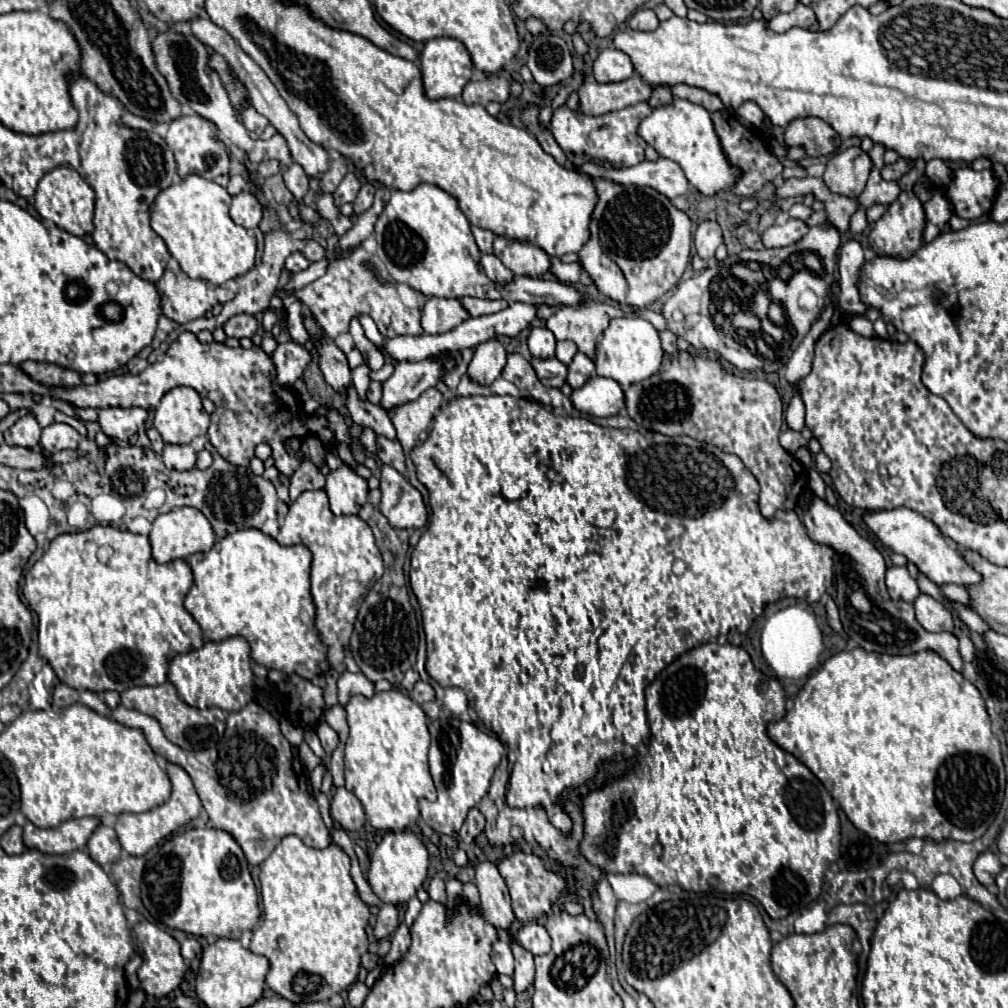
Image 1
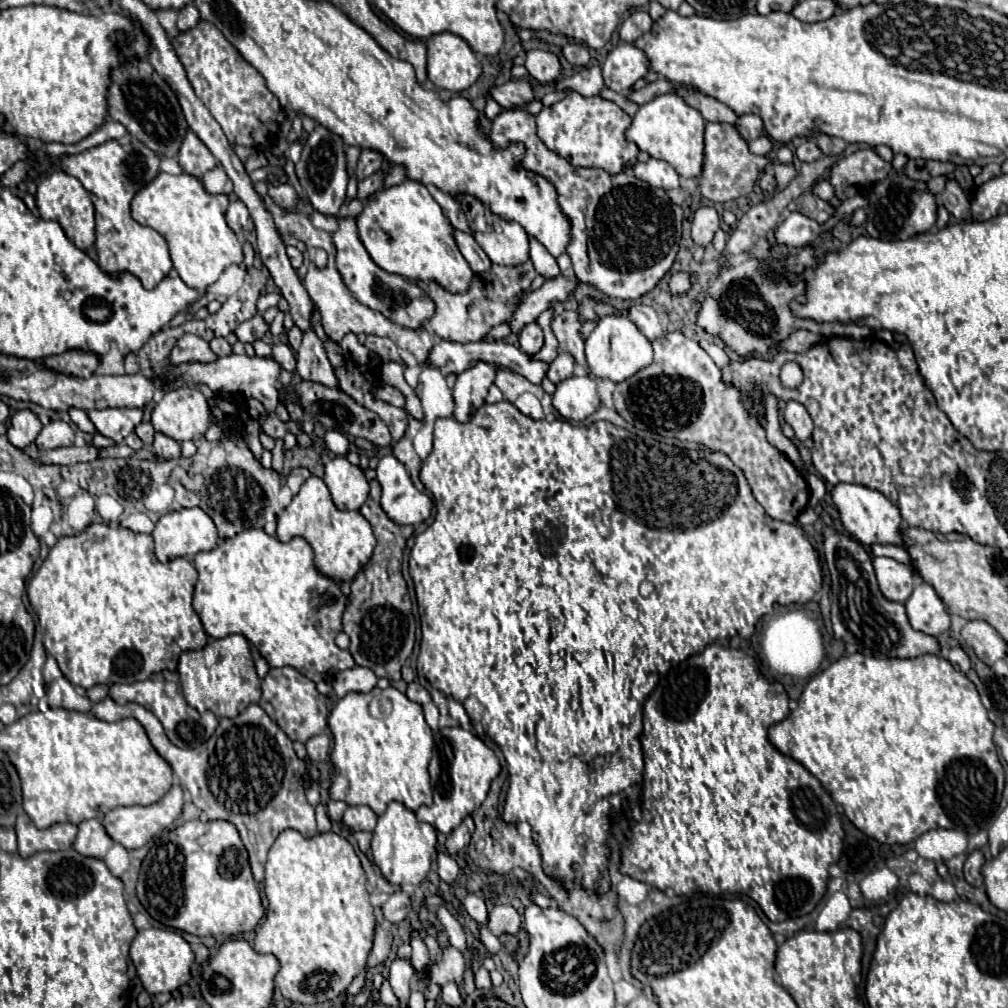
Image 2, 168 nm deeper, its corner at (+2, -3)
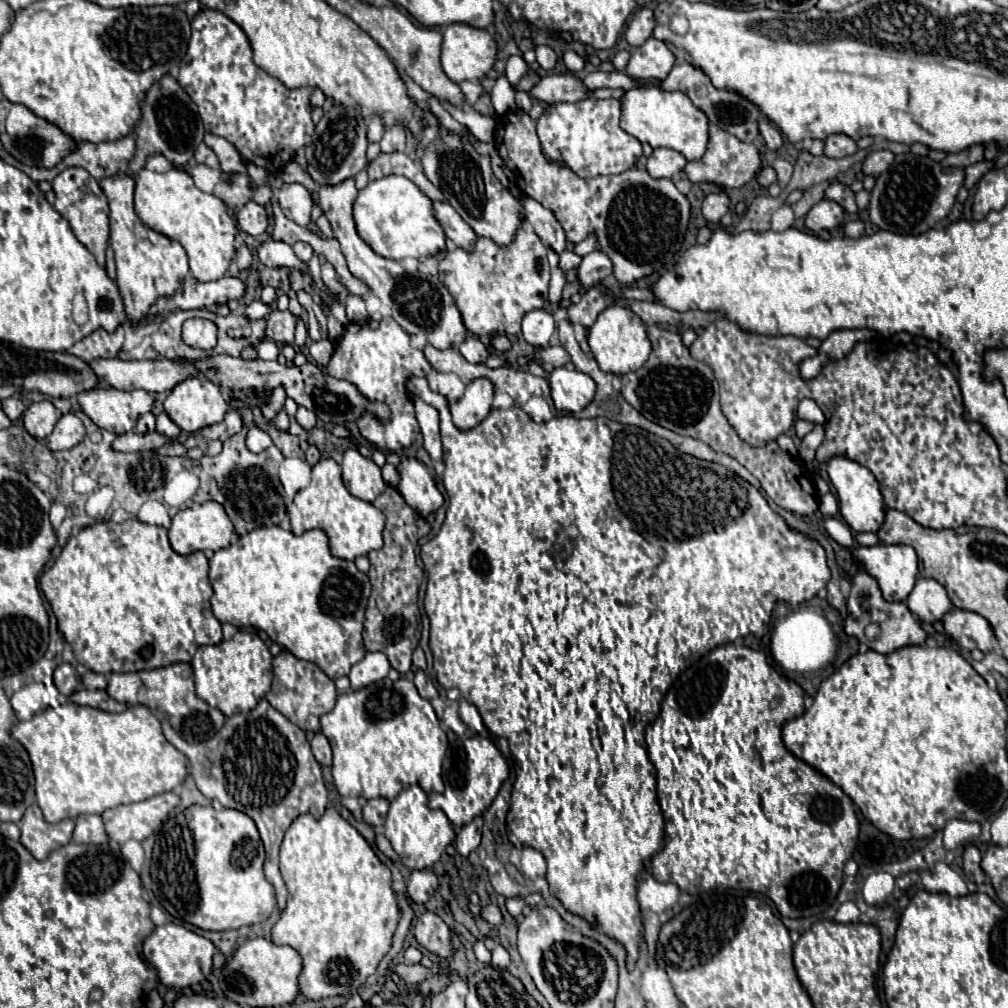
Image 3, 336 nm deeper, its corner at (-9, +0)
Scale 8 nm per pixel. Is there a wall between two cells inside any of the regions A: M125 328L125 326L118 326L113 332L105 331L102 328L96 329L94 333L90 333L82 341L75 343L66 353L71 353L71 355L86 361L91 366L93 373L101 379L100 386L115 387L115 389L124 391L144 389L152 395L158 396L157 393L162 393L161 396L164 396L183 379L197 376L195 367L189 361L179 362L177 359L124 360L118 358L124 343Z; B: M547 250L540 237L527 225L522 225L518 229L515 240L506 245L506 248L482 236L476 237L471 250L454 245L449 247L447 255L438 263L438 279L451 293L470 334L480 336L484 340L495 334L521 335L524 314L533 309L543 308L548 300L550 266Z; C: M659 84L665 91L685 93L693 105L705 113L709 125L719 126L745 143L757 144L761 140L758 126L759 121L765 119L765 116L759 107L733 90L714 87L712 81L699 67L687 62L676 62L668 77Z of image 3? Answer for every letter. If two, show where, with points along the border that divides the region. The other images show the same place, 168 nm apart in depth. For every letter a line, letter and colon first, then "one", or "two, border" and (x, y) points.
A: two, border (117, 357), (93, 358), (88, 363)
B: one
C: one

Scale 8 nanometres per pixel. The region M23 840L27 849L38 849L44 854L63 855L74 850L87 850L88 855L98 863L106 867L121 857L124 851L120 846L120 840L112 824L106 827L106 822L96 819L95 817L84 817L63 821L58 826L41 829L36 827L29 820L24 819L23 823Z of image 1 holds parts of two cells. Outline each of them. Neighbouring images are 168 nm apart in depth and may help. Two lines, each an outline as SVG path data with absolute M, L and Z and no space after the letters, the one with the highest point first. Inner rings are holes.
M84 817L63 821L52 828L41 829L24 819L22 823L24 845L27 849L38 849L48 856L85 850L91 833L94 833L102 822L95 817Z
M106 822L98 825L98 828L91 833L86 848L88 855L98 863L106 867L121 857L124 851L120 846L120 840L112 824L106 827Z

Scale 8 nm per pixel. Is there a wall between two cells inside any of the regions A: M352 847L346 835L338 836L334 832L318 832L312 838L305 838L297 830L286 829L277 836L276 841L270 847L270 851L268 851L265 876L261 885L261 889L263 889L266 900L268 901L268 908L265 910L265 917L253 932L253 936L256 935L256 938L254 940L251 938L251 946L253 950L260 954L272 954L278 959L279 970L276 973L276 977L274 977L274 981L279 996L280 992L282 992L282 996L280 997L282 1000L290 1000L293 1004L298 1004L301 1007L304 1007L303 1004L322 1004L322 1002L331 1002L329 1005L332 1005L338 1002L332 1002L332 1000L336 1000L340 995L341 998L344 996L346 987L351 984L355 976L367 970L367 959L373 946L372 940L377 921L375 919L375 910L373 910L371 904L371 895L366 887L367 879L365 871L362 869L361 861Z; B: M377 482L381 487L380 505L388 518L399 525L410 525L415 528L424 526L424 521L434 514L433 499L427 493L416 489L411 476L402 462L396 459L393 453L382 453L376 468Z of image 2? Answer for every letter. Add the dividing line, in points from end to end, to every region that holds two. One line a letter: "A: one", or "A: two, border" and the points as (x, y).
A: one
B: one

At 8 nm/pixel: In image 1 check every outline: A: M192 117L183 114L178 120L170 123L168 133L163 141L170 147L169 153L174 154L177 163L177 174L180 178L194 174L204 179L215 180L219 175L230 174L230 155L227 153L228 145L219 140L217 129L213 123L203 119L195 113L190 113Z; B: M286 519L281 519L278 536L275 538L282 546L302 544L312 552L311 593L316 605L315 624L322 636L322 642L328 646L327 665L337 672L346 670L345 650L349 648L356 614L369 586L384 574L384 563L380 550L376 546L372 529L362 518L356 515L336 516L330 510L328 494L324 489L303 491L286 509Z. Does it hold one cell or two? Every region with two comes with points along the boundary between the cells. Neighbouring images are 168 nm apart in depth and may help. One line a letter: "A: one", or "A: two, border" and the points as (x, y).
A: one
B: one

